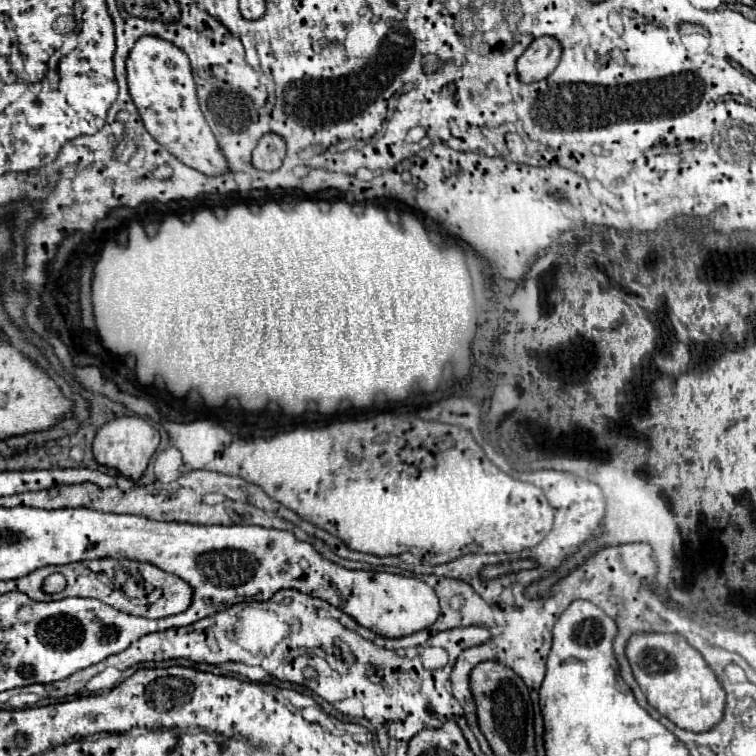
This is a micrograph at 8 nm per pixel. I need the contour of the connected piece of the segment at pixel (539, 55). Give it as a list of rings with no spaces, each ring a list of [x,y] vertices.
[[[538,37],[518,57],[516,71],[522,83],[534,83],[546,79],[560,61],[560,43],[552,37]]]

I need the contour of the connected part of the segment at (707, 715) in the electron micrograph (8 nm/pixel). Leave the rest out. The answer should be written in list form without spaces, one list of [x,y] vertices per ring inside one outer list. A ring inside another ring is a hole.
[[[638,633],[626,645],[626,655],[634,677],[644,691],[648,703],[656,707],[674,725],[686,731],[704,733],[716,727],[724,717],[726,691],[704,657],[676,633]]]

